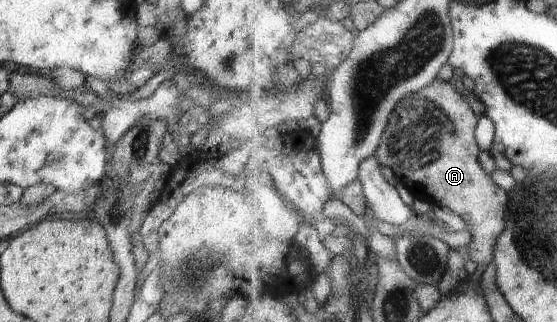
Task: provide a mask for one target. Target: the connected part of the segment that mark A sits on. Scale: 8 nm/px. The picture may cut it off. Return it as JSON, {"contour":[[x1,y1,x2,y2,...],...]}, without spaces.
{"contour":[[437,79,423,91,406,97,395,109,376,156,384,166,394,171,397,179,410,189,415,199,424,198,431,201,430,207,434,204,449,207,464,219,466,229,470,230,474,237,465,250,477,264,487,267,495,261,499,239,506,231,511,198,508,190,497,185,488,168,480,165,482,149,476,141,478,121,480,117,462,93,462,87,453,80]]}

